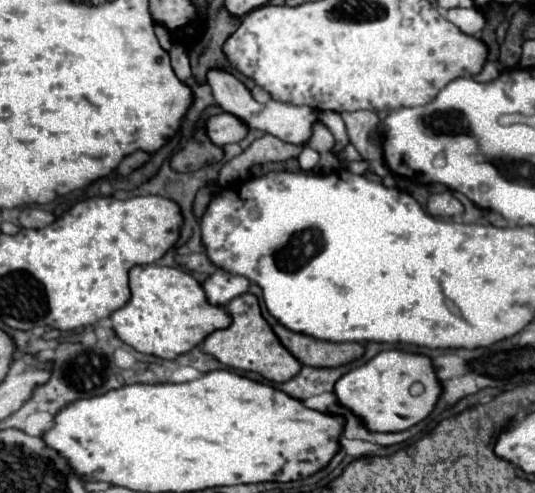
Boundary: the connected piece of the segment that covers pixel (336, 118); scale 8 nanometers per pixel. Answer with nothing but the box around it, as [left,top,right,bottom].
[318,111,350,157]

